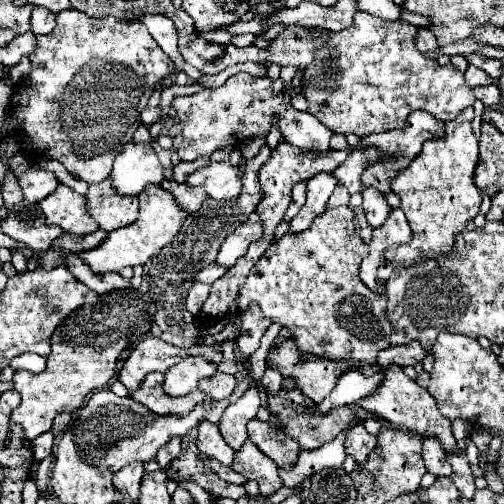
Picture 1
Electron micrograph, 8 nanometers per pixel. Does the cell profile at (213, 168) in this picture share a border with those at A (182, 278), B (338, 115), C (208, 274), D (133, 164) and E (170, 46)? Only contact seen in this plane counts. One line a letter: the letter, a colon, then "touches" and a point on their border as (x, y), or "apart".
A: touches (230, 198)
B: apart
C: apart
D: apart
E: apart

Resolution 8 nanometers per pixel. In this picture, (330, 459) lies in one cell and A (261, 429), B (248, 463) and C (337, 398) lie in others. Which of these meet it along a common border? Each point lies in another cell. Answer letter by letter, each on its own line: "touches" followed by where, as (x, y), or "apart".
A: touches (293, 464)
B: touches (280, 477)
C: apart

